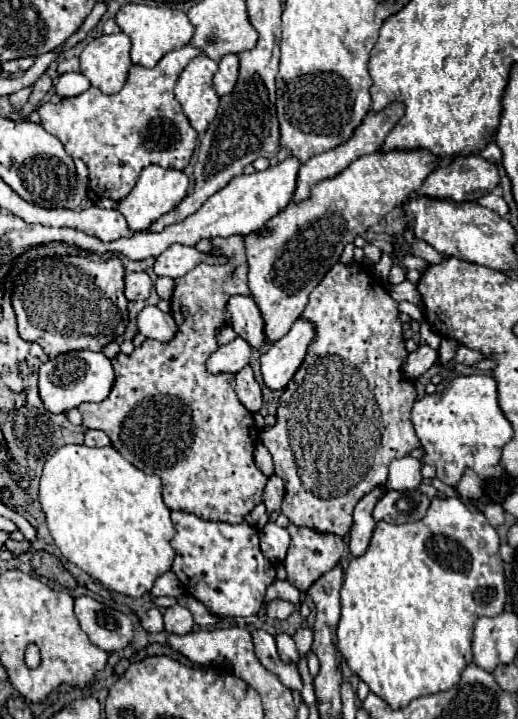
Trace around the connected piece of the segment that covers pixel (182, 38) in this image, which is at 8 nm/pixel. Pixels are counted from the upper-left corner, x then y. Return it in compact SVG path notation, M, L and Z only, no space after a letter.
M130 2L118 10L116 22L118 22L120 30L124 34L128 34L132 40L132 50L130 50L132 62L146 66L146 68L154 68L166 52L172 52L172 50L186 46L194 36L194 26L190 24L188 16L182 10L172 10L167 6L150 6Z

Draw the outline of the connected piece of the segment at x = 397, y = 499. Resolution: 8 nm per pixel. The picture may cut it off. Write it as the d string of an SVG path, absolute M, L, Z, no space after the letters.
M388 490L378 500L374 508L374 518L386 520L390 524L418 522L420 518L424 518L428 508L430 508L430 498L420 490L404 490L404 492Z

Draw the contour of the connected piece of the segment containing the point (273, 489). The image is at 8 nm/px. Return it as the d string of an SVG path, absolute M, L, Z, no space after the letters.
M272 474L268 478L268 484L264 488L264 494L262 494L262 502L266 504L266 510L268 512L274 512L280 508L282 504L282 498L284 498L284 482L280 476Z

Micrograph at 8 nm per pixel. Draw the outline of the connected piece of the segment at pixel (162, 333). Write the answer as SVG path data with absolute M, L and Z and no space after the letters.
M146 306L138 314L138 330L146 338L168 342L176 334L176 322L172 314L166 314L156 306Z

